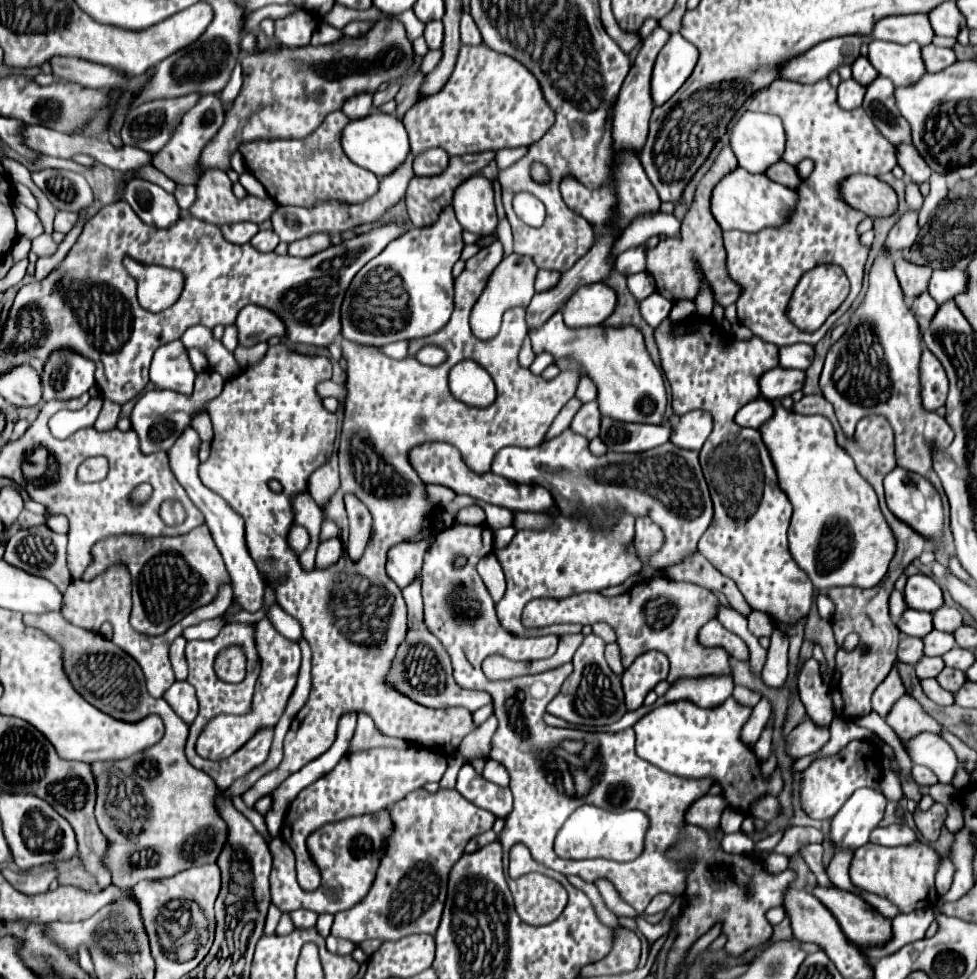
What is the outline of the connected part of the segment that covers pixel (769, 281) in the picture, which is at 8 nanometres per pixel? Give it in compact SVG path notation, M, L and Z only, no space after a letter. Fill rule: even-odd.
M777 79L768 87L754 93L744 105L750 111L776 113L784 121L788 137L786 151L782 157L784 161L796 163L796 159L808 157L814 159L816 167L812 175L796 189L800 197L800 207L784 227L762 229L758 233L724 231L728 273L734 281L742 285L742 295L736 303L738 321L754 335L762 337L768 343L776 343L778 347L792 343L816 345L858 297L870 251L868 245L860 243L860 235L856 229L866 215L858 209L850 209L850 205L842 201L838 185L842 185L846 177L856 173L872 176L890 173L898 165L896 147L882 133L878 133L864 109L842 109L836 101L836 89L828 79L811 85ZM822 263L840 265L848 275L852 289L846 303L842 303L842 307L832 313L832 317L816 333L810 335L790 325L786 317L786 305L800 277L808 269Z

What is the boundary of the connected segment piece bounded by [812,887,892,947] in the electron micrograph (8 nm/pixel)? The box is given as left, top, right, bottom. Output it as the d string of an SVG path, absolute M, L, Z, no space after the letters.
M820 889L812 891L838 919L844 935L860 945L884 945L892 937L892 921L868 905L854 893L842 889Z

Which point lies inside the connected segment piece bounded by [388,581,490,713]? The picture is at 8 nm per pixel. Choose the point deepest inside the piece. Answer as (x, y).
(422, 669)

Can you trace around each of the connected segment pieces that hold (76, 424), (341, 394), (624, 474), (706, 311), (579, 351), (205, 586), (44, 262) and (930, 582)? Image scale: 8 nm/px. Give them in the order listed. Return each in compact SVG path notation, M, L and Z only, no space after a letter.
M90 399L88 405L80 411L58 411L50 419L50 431L56 439L66 439L78 429L92 427L94 421L98 419L98 413L102 409L102 399Z
M324 381L318 385L318 393L322 397L336 397L340 403L344 403L346 399L346 385L338 385L334 381Z
M566 429L536 449L500 449L492 461L492 473L514 483L546 487L554 495L562 515L578 517L584 511L592 529L610 529L624 515L632 515L634 519L650 517L664 533L662 547L646 561L648 567L658 571L690 559L698 551L698 539L710 527L714 517L698 453L680 449L670 441L644 453L606 451L596 457L588 449L588 439Z
M702 277L702 293L698 293L698 297L694 299L696 303L696 313L698 315L710 315L712 313L712 305L714 305L714 295L710 293L710 285L706 281L706 277Z
M562 311L554 313L542 327L530 329L528 333L532 341L532 349L536 353L550 353L554 361L558 359L574 359L580 365L580 371L588 375L598 389L598 407L602 417L610 417L616 421L632 421L632 423L662 423L662 415L666 409L666 389L662 371L650 359L644 337L638 327L582 327L570 329L562 321Z
M204 523L184 535L174 537L142 537L138 533L128 533L102 539L92 547L92 563L84 571L82 579L88 581L120 561L128 565L132 575L134 609L130 615L130 625L138 633L152 637L166 633L172 625L182 621L182 617L214 601L222 585L232 585L210 529Z
M80 213L80 221L78 221L78 225L64 237L64 241L58 245L58 249L54 251L54 255L50 255L50 257L38 257L38 261L36 261L36 277L34 279L44 279L52 269L54 269L54 265L58 265L64 257L66 257L66 253L70 251L70 247L76 243L76 239L78 239L78 235L80 235L80 231L82 231L82 225L84 225L84 213Z
M912 575L908 577L904 597L910 609L918 611L930 611L934 613L944 605L942 589L936 585L936 581L928 575Z

